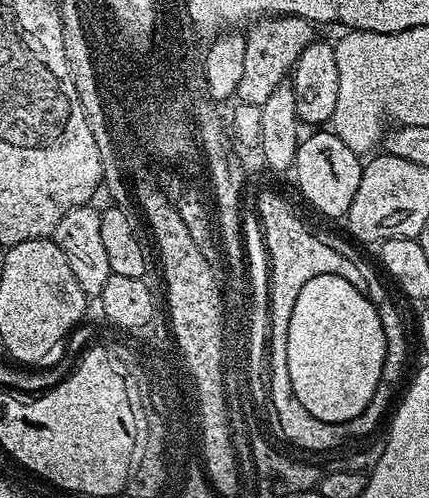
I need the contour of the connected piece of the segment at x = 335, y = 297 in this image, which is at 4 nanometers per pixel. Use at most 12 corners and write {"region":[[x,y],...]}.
{"region":[[343,277],[302,285],[286,357],[300,400],[347,421],[386,357],[375,305]]}

